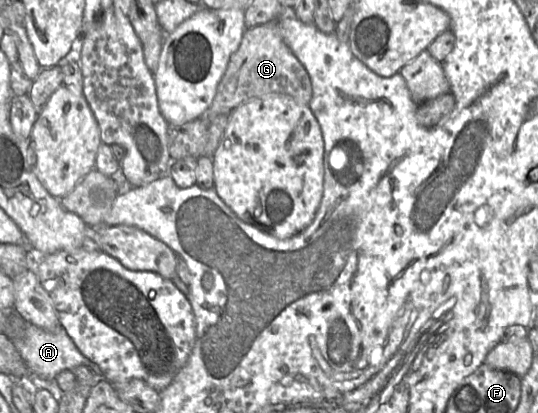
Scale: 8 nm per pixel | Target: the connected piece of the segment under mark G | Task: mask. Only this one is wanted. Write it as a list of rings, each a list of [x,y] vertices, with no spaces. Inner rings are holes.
[[[269,21],[244,31],[240,46],[231,56],[218,84],[213,102],[200,118],[211,122],[217,115],[231,113],[242,103],[267,94],[288,95],[306,105],[313,94],[310,76],[285,43],[277,21]]]

